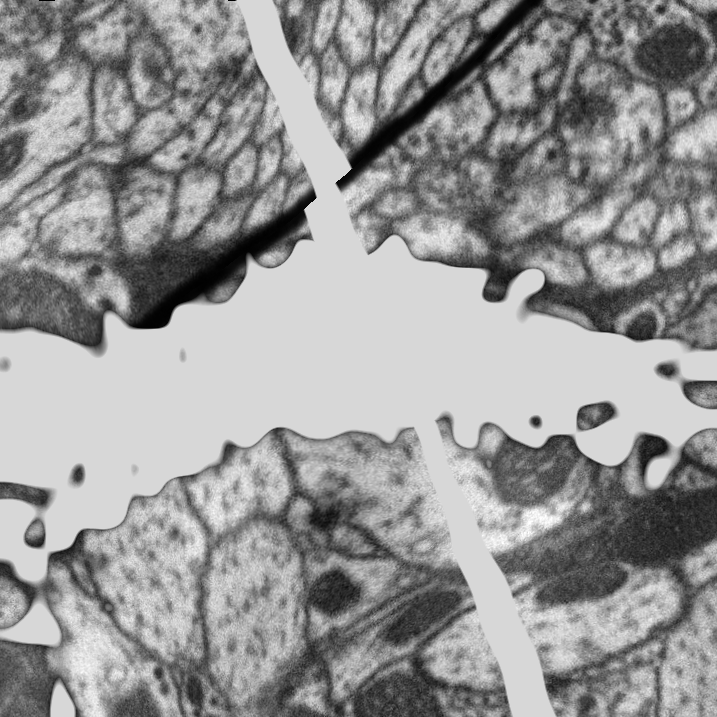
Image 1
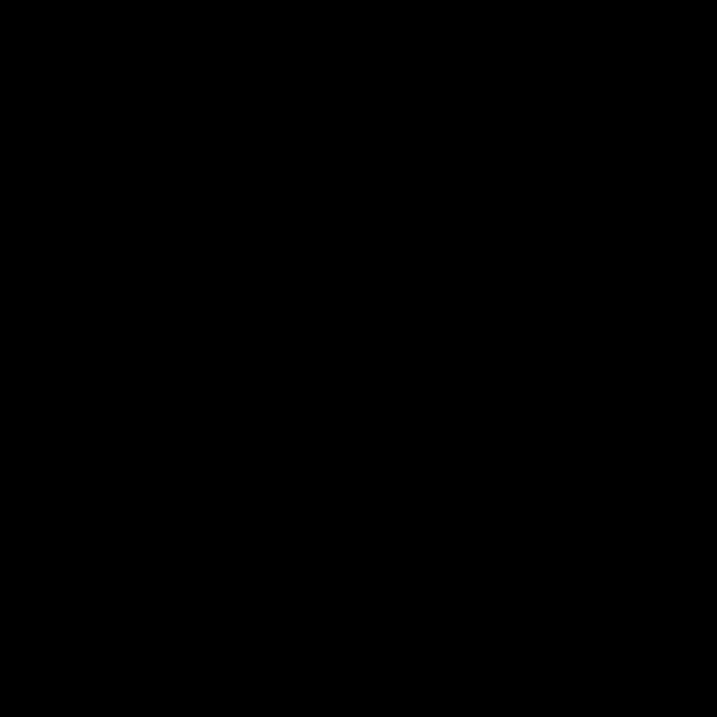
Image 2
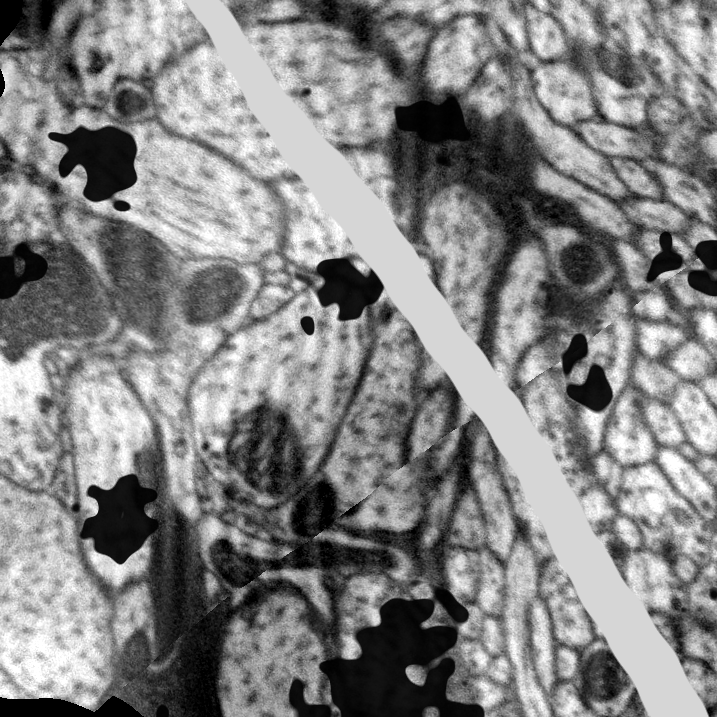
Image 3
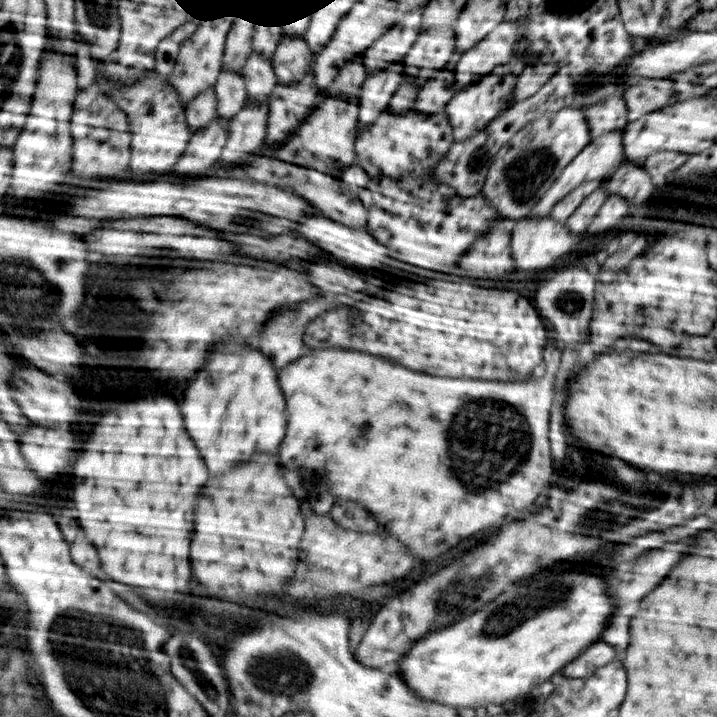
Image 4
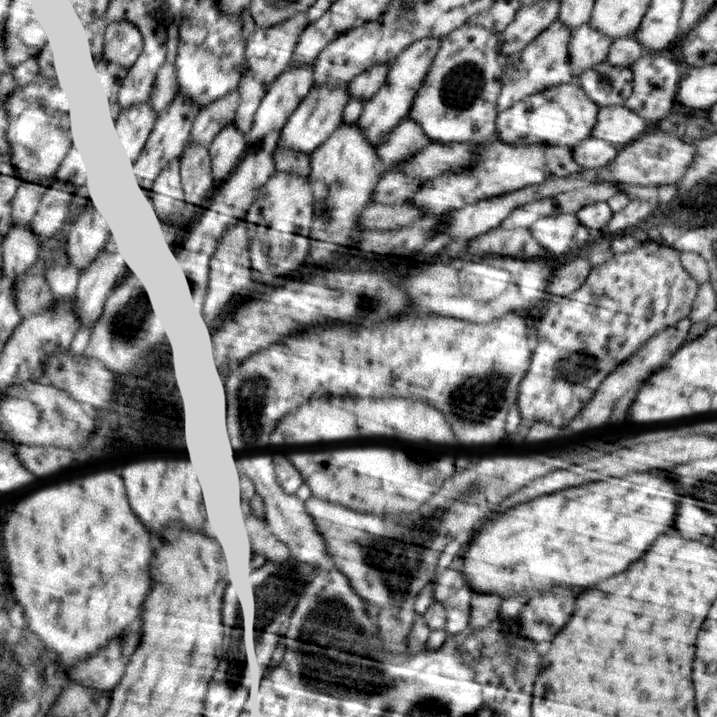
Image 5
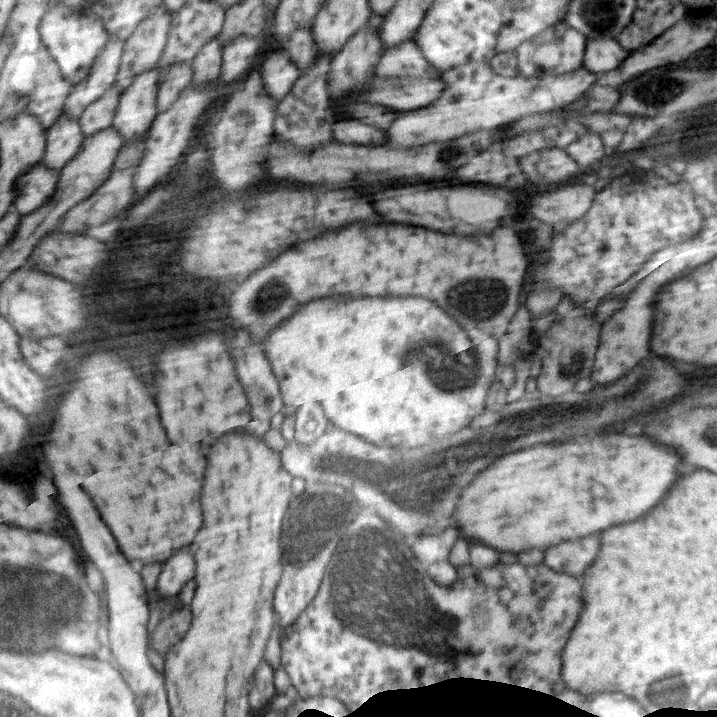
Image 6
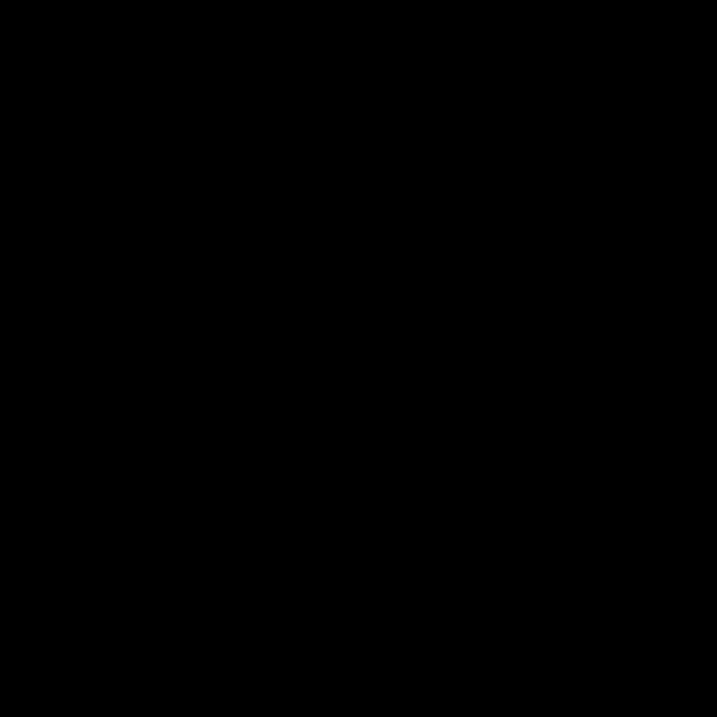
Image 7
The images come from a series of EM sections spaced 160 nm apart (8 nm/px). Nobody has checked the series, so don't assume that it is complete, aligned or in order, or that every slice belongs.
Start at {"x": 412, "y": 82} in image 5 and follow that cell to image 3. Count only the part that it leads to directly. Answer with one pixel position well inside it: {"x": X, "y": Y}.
{"x": 682, "y": 474}

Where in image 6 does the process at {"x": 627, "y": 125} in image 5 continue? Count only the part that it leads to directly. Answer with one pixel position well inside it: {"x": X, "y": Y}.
{"x": 602, "y": 57}

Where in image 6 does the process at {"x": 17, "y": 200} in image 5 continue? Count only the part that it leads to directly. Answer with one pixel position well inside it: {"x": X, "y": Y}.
{"x": 105, "y": 73}

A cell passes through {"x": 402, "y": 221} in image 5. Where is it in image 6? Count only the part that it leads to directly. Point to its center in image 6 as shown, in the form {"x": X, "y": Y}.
{"x": 350, "y": 132}

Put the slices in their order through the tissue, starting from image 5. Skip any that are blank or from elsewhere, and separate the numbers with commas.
5, 6, 3, 1, 4

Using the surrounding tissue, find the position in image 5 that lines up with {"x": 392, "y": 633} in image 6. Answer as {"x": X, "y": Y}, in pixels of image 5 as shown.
{"x": 355, "y": 694}

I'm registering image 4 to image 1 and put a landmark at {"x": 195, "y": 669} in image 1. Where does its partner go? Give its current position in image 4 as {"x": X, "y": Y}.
{"x": 190, "y": 632}

